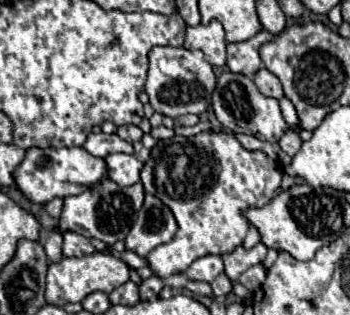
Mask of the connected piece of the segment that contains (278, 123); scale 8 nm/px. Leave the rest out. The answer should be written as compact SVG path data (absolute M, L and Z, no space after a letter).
M223 70L223 74L217 78L211 106L223 128L229 128L235 134L251 134L257 136L259 140L277 142L289 128L287 122L283 120L279 100L263 96L251 78L243 74L235 74L231 70Z

